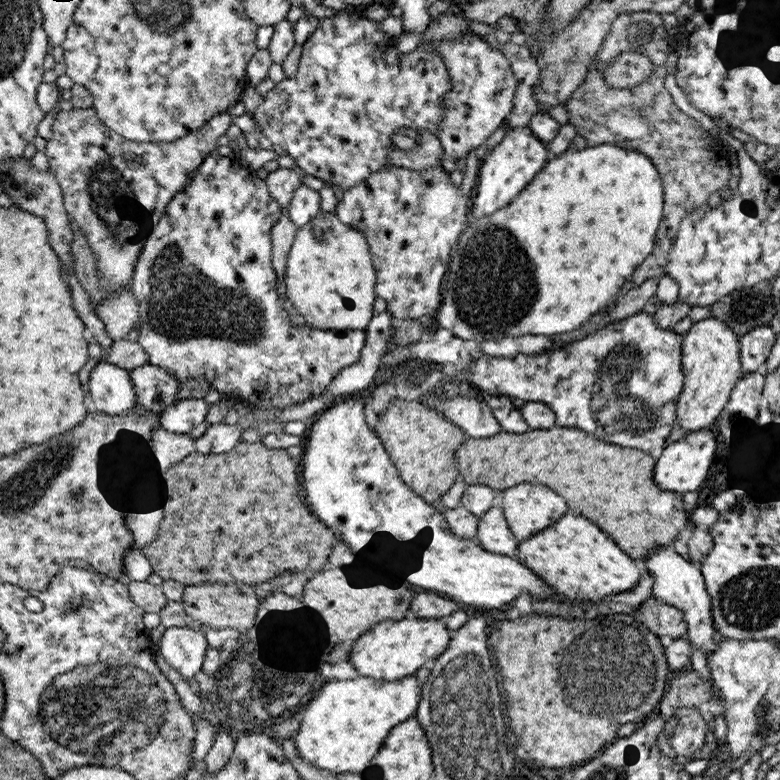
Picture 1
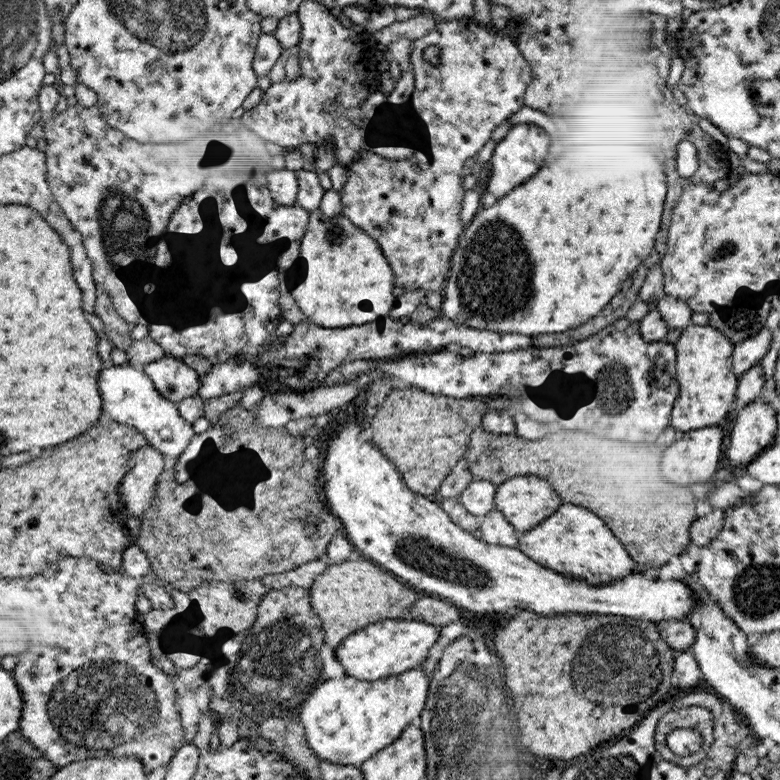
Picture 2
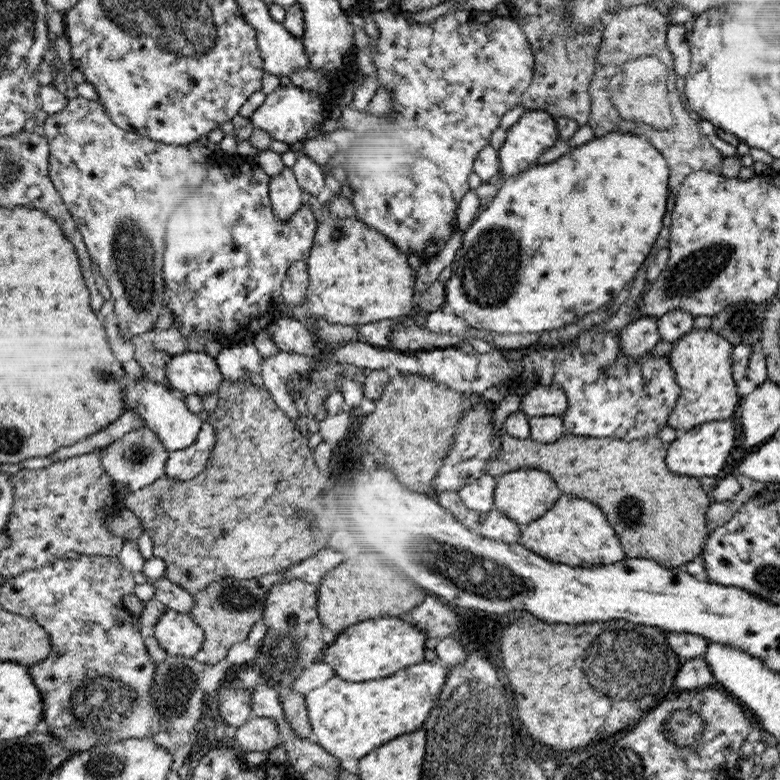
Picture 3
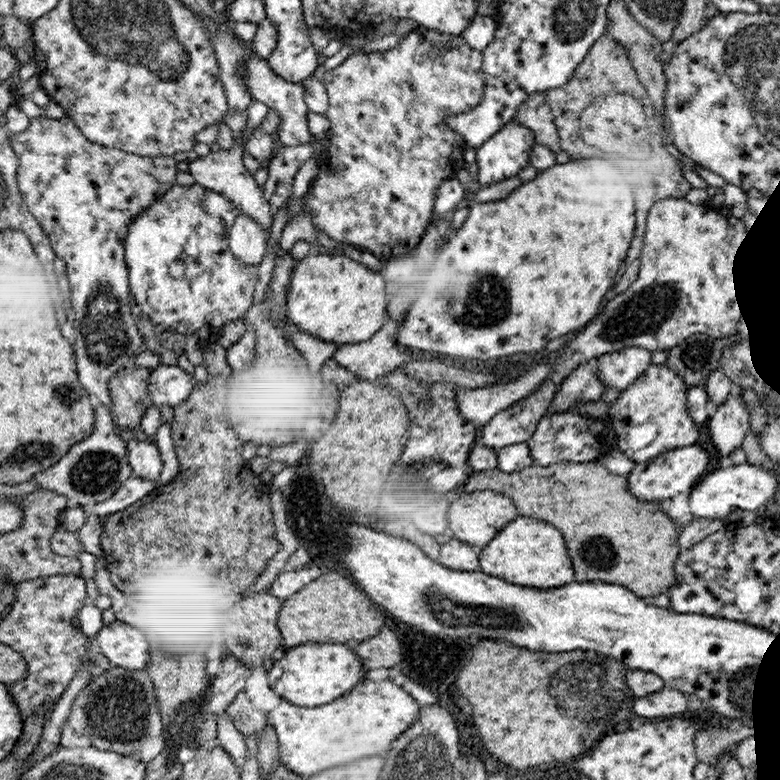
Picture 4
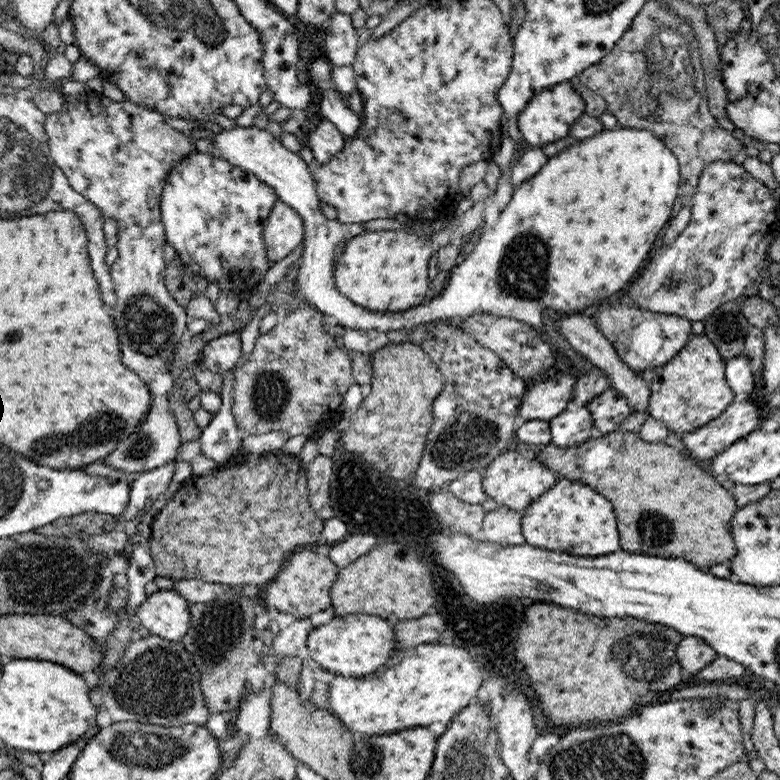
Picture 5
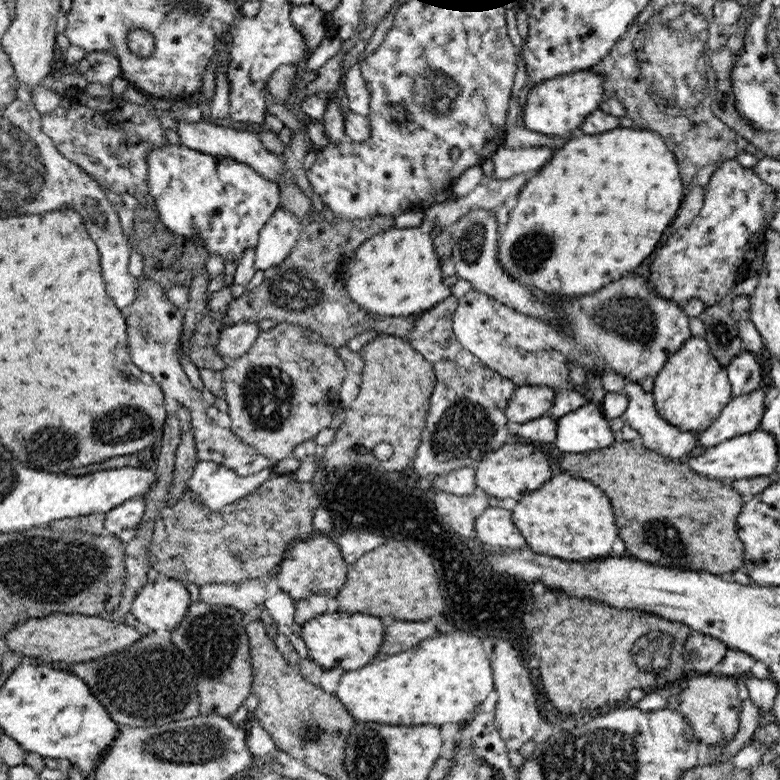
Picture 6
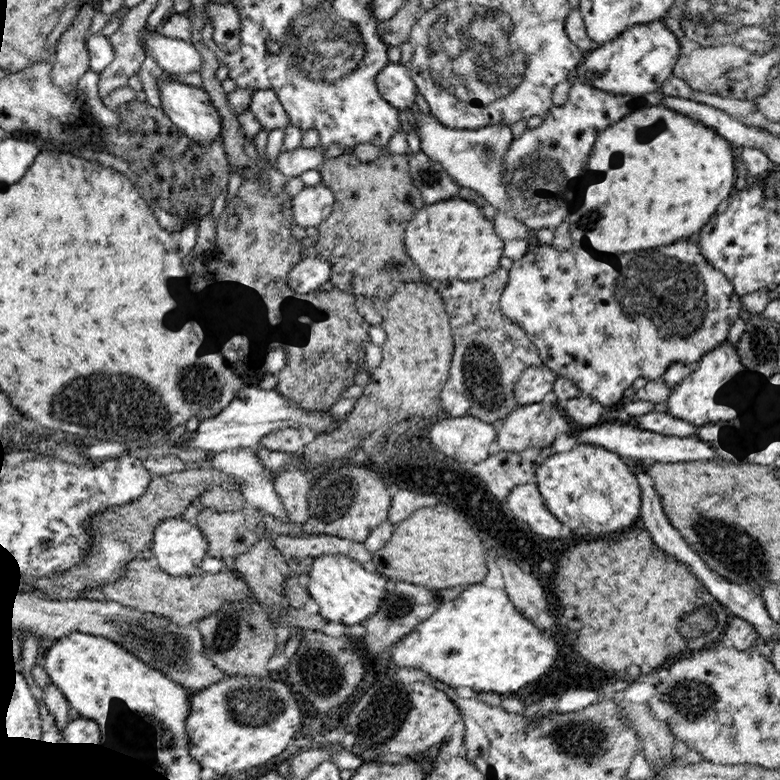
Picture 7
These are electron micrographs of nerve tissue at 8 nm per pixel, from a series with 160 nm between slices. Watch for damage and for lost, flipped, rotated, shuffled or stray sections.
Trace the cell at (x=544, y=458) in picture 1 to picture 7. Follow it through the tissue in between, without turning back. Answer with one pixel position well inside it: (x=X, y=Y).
(x=740, y=517)

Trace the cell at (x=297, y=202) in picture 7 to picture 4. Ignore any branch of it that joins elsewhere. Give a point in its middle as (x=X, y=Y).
(x=247, y=241)

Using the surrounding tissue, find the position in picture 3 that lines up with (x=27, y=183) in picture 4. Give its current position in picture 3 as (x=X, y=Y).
(x=64, y=163)

